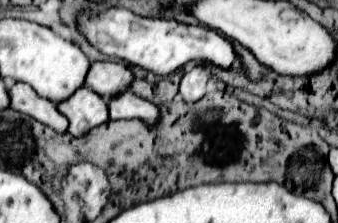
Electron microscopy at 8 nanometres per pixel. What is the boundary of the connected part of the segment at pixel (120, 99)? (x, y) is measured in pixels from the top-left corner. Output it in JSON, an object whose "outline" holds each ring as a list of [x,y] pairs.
{"outline":[[[123,92],[109,102],[109,116],[111,120],[143,120],[147,126],[155,126],[159,120],[159,106],[137,96],[135,92]]]}

